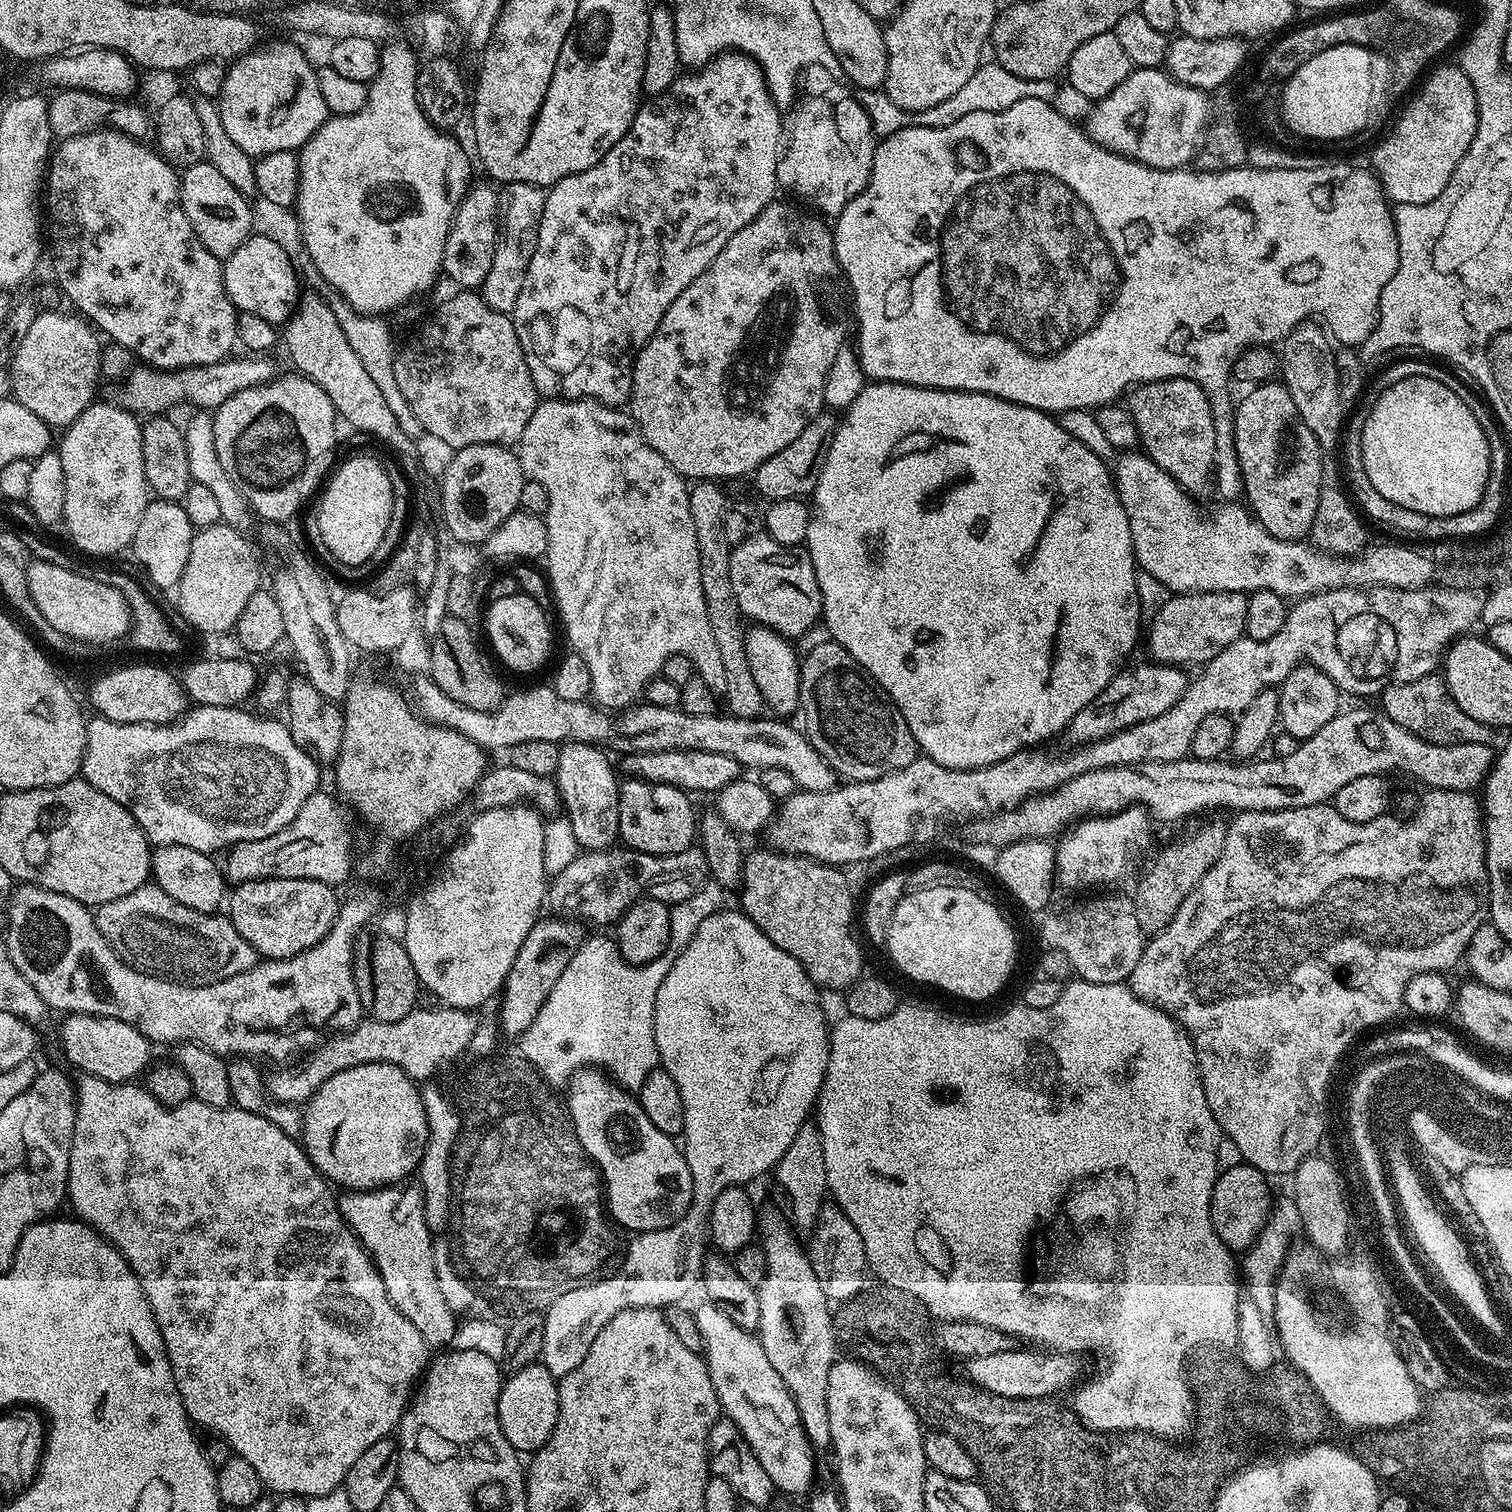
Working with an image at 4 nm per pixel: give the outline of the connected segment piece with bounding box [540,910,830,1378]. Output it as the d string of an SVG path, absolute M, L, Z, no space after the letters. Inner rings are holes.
M721 910L710 914L698 926L698 930L690 938L690 942L685 948L679 949L675 953L674 959L669 963L666 978L662 978L662 986L658 986L658 998L654 1002L654 1042L660 1055L659 1063L665 1072L678 1082L678 1091L682 1094L682 1106L684 1107L684 1130L682 1133L682 1151L686 1158L686 1166L690 1166L690 1178L692 1179L692 1203L688 1205L688 1211L680 1217L676 1223L668 1228L659 1228L653 1232L642 1232L631 1237L632 1241L628 1244L628 1253L624 1256L624 1272L617 1276L608 1274L604 1280L594 1282L593 1285L581 1286L572 1289L563 1294L557 1301L554 1301L543 1313L544 1333L542 1334L542 1350L540 1351L540 1360L550 1370L554 1377L570 1374L570 1370L578 1370L582 1366L582 1358L590 1354L590 1346L594 1346L594 1338L598 1338L600 1331L622 1310L627 1308L658 1308L664 1310L669 1305L679 1305L684 1302L692 1291L697 1291L698 1285L702 1280L706 1251L704 1244L709 1243L708 1219L710 1210L714 1206L714 1198L722 1194L722 1190L734 1188L737 1186L751 1185L751 1180L756 1180L759 1176L764 1176L773 1171L776 1163L786 1154L786 1149L794 1138L798 1138L798 1130L809 1123L816 1107L816 1099L820 1097L820 1087L824 1081L824 1075L828 1069L828 1049L830 1047L830 1024L824 1021L824 1008L820 1005L821 993L818 991L815 982L806 974L806 970L797 962L793 956L786 954L750 918L739 910Z

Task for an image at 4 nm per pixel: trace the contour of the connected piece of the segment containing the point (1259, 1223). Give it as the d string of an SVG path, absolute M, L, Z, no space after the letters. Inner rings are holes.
M1236 1162L1233 1168L1228 1168L1225 1172L1223 1169L1217 1175L1210 1205L1212 1228L1230 1250L1249 1249L1259 1235L1265 1220L1270 1216L1267 1182L1269 1183L1265 1173L1243 1162Z

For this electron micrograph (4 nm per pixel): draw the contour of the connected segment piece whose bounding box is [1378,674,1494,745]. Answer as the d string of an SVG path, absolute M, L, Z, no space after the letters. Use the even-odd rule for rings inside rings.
M1439 675L1423 676L1414 682L1386 686L1379 693L1378 704L1391 720L1398 722L1398 726L1424 739L1426 743L1493 743L1494 729L1486 722L1478 722L1478 718L1470 718L1470 714L1466 714L1466 710L1454 702L1450 690Z

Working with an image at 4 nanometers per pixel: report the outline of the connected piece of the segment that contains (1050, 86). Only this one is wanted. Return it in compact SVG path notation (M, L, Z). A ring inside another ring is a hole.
M984 62L978 70L974 70L974 74L970 74L970 82L962 85L955 94L950 94L950 98L938 102L938 106L930 106L921 112L907 112L902 110L902 106L894 106L894 102L890 102L890 98L883 90L861 91L858 99L872 117L872 131L877 137L883 138L903 128L945 128L958 122L958 118L966 118L966 114L975 112L1001 112L1014 106L1014 102L1022 102L1022 98L1042 98L1052 102L1057 99L1056 83L1055 79L1018 78L1018 74L1010 74L1010 70L1006 70L1001 64Z

